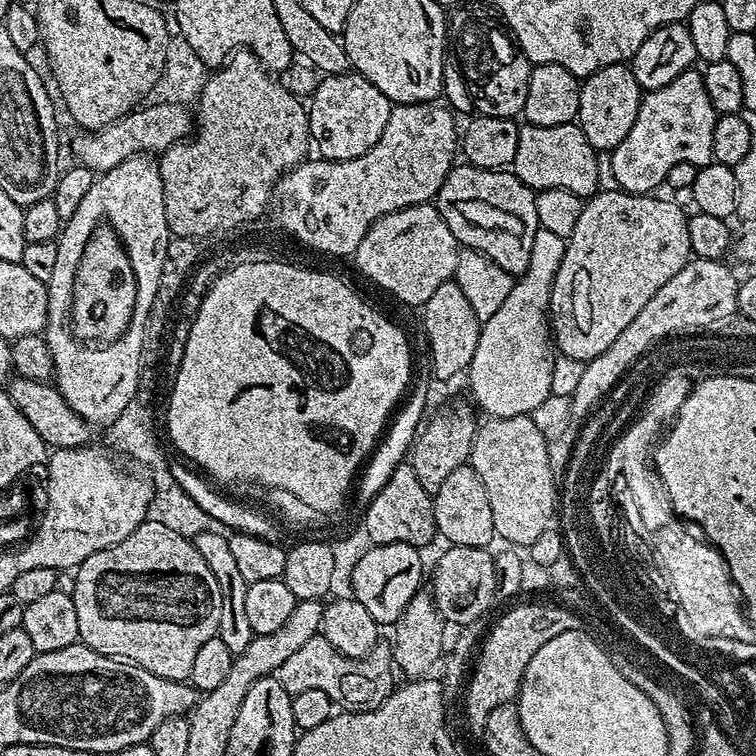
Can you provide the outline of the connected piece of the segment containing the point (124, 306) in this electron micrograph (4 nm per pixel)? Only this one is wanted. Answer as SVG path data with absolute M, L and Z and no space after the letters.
M111 230L105 232L105 236L93 234L88 243L88 251L82 254L76 271L76 287L72 301L72 317L76 328L80 328L83 336L96 336L96 340L112 340L112 336L120 336L120 331L124 329L125 324L128 324L130 314L134 310L132 305L134 270L130 266L128 251L122 247L120 238L115 232Z

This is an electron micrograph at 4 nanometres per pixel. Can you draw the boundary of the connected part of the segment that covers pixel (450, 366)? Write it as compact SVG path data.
M455 279L447 280L422 305L424 332L428 335L428 352L432 355L432 372L440 380L452 380L456 375L467 373L478 346L482 321L474 314L466 294L456 285Z

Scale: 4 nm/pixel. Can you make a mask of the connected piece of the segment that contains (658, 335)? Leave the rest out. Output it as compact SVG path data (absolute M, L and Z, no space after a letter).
M689 260L678 274L674 274L674 278L670 278L670 282L666 282L666 286L662 286L662 290L658 290L658 294L654 294L654 298L650 298L650 302L646 302L646 306L642 306L634 322L630 322L630 326L626 326L626 330L622 330L622 334L618 334L618 338L598 354L598 358L585 363L582 379L570 397L573 421L587 420L604 395L629 375L632 365L661 342L681 334L712 330L714 322L737 315L738 276L726 265L724 260Z

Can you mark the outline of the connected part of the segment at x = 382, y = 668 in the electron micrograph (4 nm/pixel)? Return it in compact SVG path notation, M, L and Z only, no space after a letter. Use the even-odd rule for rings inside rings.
M318 634L310 638L310 642L304 643L288 661L282 662L278 679L291 697L302 694L302 690L323 690L330 694L337 709L369 712L393 692L392 672L394 673L394 661L391 647L387 643L377 644L369 656L355 660L334 650L334 646L330 646L330 642L326 642L326 638Z

